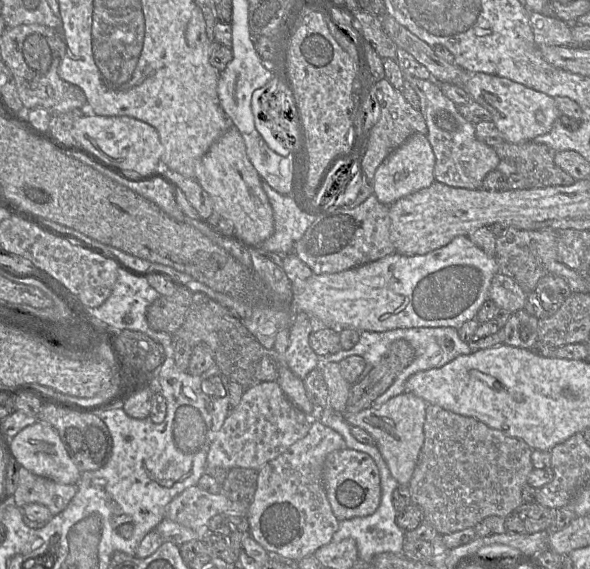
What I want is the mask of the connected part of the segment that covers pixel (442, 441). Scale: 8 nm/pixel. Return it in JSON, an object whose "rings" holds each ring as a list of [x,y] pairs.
{"rings":[[[427,404],[424,442],[413,476],[408,484],[411,503],[423,510],[423,522],[431,524],[440,535],[475,527],[489,516],[506,518],[522,503],[521,491],[534,469],[532,449],[522,440],[509,437],[473,417],[462,416],[434,404]]]}

